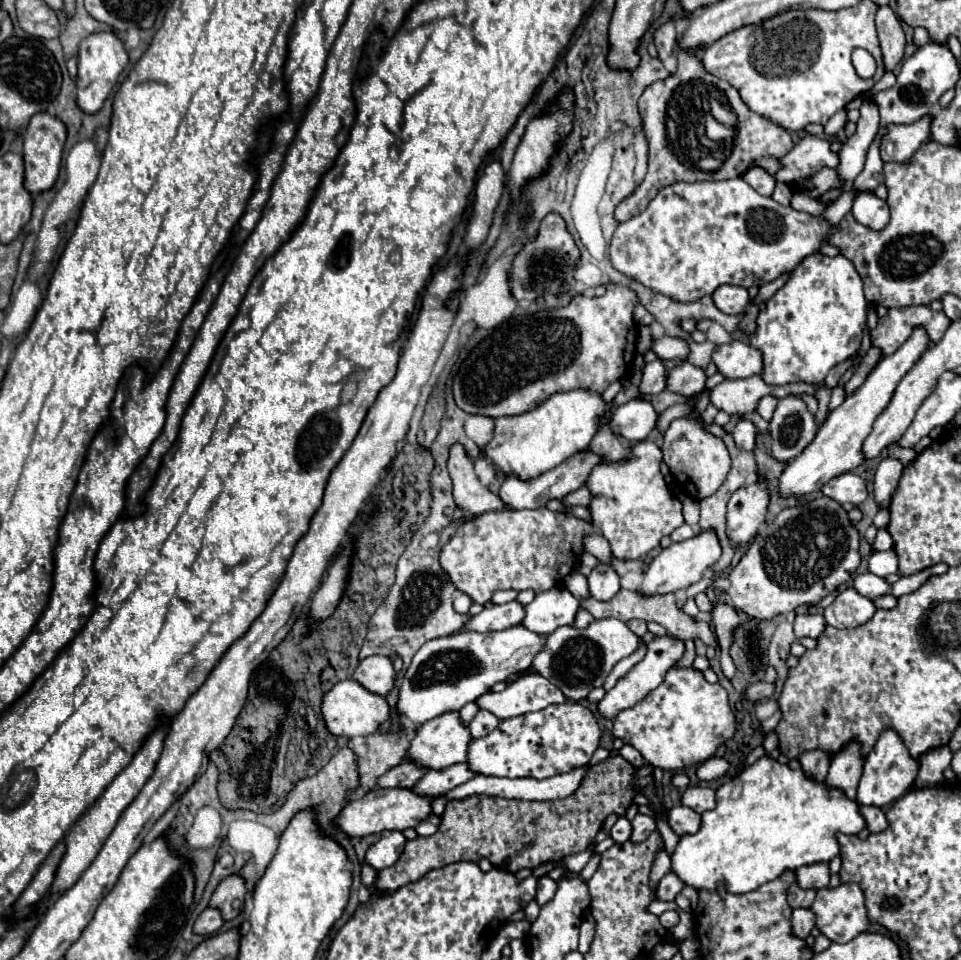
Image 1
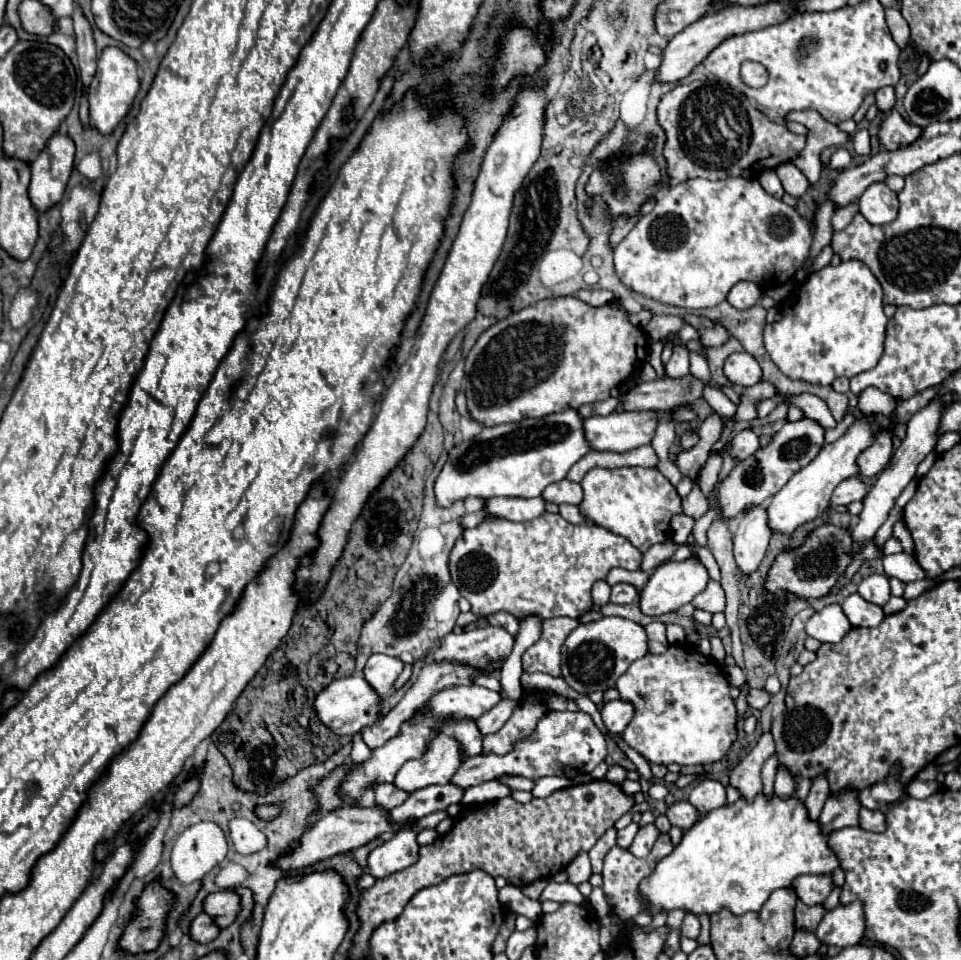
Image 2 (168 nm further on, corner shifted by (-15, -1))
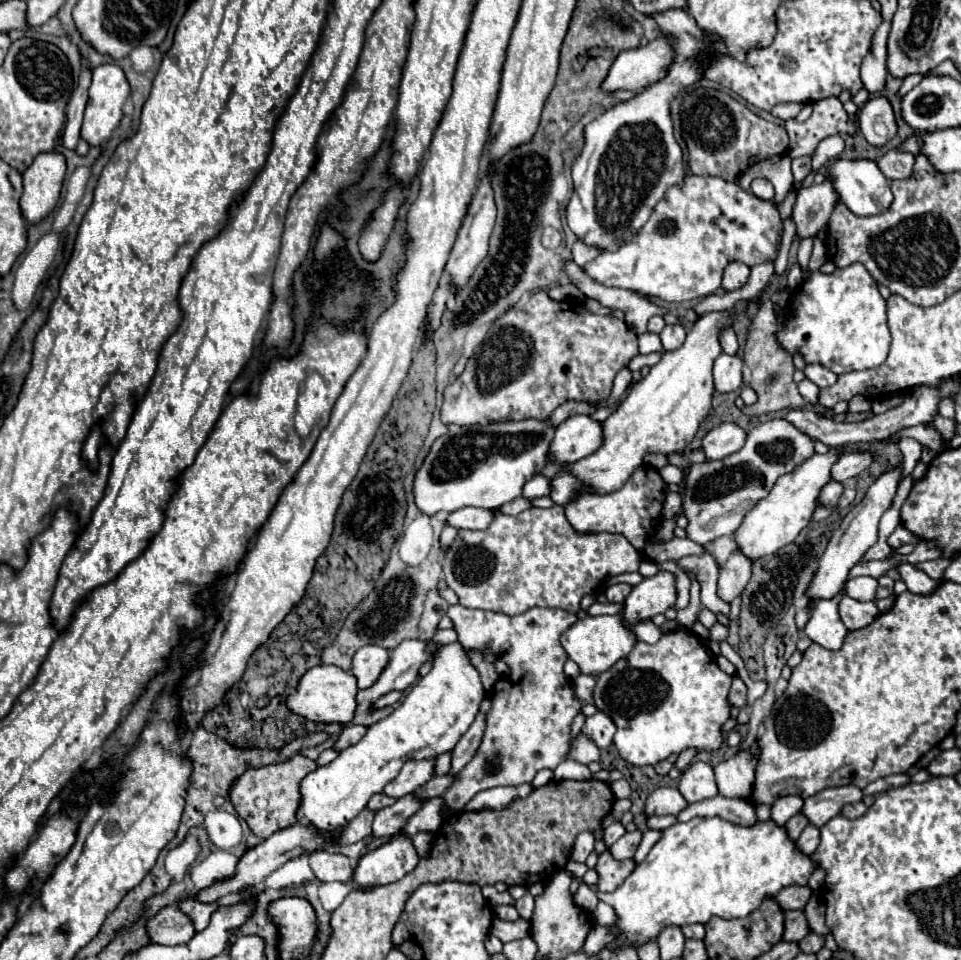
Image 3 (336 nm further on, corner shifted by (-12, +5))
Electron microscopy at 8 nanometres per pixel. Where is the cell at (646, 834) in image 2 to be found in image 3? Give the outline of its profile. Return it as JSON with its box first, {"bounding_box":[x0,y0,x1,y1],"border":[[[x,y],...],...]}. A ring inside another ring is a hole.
{"bounding_box":[608,830,642,860],"border":[[[634,830],[634,832],[626,832],[618,842],[614,842],[608,850],[612,854],[614,860],[628,860],[634,856],[638,844],[640,844],[640,838],[642,838],[642,832],[640,830]]]}

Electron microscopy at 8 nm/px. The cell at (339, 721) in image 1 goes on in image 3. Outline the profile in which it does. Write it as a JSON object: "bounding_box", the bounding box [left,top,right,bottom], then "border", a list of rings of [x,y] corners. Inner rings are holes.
{"bounding_box":[286,666,356,724],"border":[[[314,666],[310,668],[298,682],[296,686],[296,694],[286,698],[286,706],[312,722],[322,722],[322,724],[330,724],[330,722],[340,722],[340,724],[348,724],[354,716],[356,710],[356,678],[350,672],[344,672],[342,668],[336,666]]]}

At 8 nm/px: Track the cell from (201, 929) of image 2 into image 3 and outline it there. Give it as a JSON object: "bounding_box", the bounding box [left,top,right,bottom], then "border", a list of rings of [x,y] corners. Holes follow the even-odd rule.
{"bounding_box":[146,904,196,944],"border":[[[176,904],[162,908],[156,916],[146,922],[146,934],[152,944],[186,944],[194,936],[194,932],[196,930],[192,928],[192,922],[176,908]]]}

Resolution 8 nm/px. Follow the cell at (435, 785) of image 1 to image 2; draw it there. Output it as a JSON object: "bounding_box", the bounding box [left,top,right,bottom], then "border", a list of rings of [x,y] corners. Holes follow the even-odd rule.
{"bounding_box":[391,784,463,822],"border":[[[431,784],[421,790],[415,790],[401,806],[391,810],[391,822],[405,822],[407,818],[423,818],[435,810],[449,808],[451,804],[459,804],[463,798],[463,788],[455,784]]]}

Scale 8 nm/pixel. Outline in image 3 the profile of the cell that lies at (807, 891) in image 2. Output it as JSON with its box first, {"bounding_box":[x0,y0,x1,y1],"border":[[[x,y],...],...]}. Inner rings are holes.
{"bounding_box":[776,886,810,912],"border":[[[788,886],[784,890],[778,892],[776,896],[776,904],[788,912],[788,910],[804,910],[806,902],[810,900],[810,888],[804,886],[804,888],[796,888],[796,886]]]}

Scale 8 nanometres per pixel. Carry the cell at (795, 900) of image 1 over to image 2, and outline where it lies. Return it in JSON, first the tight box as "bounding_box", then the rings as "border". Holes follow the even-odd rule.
{"bounding_box":[795,900,825,930],"border":[[[801,900],[797,902],[797,908],[795,908],[795,926],[797,928],[807,928],[807,930],[815,930],[819,920],[823,918],[825,914],[825,908],[823,904],[815,904],[815,906],[807,906],[803,904]]]}

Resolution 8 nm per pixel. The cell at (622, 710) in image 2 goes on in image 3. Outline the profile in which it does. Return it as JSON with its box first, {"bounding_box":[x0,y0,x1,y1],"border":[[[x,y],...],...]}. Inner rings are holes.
{"bounding_box":[582,712,616,750],"border":[[[596,712],[594,716],[586,718],[582,726],[582,734],[586,734],[600,750],[612,744],[614,732],[616,732],[616,726],[612,724],[612,720],[608,720],[608,716],[604,716],[604,712]]]}

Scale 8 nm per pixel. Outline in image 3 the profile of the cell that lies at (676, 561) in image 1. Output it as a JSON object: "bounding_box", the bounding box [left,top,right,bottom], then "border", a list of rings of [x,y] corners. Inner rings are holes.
{"bounding_box":[622,570,676,626],"border":[[[660,570],[652,578],[644,578],[640,584],[632,588],[632,592],[624,600],[622,608],[622,624],[634,626],[642,620],[650,620],[656,614],[666,612],[676,602],[676,586],[674,576],[670,572]]]}

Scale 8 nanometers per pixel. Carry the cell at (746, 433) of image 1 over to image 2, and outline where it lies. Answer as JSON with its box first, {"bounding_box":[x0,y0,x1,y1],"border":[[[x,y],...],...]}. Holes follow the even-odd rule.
{"bounding_box":[731,430,759,460],"border":[[[743,430],[731,440],[731,452],[737,460],[745,460],[759,450],[759,436],[753,430]]]}

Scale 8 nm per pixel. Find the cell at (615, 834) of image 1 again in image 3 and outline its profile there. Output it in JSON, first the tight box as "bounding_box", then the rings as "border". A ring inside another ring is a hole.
{"bounding_box":[604,822,626,846],"border":[[[614,822],[612,826],[608,826],[608,828],[604,830],[604,844],[606,844],[606,846],[612,846],[624,832],[626,832],[624,826],[622,826],[620,822]]]}

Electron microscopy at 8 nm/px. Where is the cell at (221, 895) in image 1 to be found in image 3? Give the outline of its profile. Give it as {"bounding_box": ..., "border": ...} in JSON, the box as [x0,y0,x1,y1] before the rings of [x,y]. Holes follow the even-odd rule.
{"bounding_box":[176,896,216,932],"border":[[[192,896],[184,898],[176,906],[178,906],[178,910],[182,914],[186,914],[192,920],[192,926],[194,926],[196,932],[200,932],[200,930],[204,930],[208,926],[208,920],[210,920],[212,912],[216,910],[216,904],[200,904],[200,902],[192,900]]]}

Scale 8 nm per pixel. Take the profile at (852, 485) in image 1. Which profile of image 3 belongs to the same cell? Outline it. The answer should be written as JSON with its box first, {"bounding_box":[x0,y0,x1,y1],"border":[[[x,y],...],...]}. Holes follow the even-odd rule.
{"bounding_box":[818,480,844,508],"border":[[[832,480],[832,482],[828,482],[828,484],[820,490],[820,494],[818,494],[818,504],[820,504],[820,506],[836,508],[836,506],[838,506],[838,498],[840,498],[842,490],[844,490],[844,486],[842,486],[842,484],[836,484],[834,480]]]}

